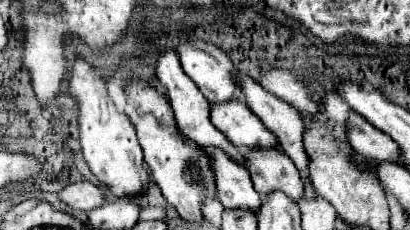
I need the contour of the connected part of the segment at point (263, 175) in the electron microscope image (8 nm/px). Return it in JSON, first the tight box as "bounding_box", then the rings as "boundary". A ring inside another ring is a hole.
{"bounding_box":[248,152,304,202],"boundary":[[[248,152],[250,176],[256,192],[266,198],[272,192],[284,192],[292,202],[304,198],[304,180],[300,170],[284,152]]]}

